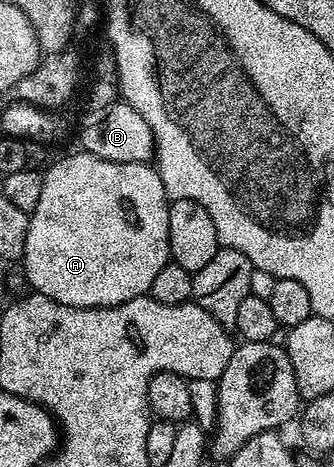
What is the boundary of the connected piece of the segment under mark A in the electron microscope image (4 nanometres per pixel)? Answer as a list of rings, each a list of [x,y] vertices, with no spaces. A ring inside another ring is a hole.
[[[76,153],[53,163],[49,171],[44,172],[43,194],[39,196],[39,205],[29,215],[29,228],[27,229],[27,245],[25,246],[25,275],[34,292],[46,295],[51,301],[59,301],[63,305],[72,307],[114,307],[120,303],[126,303],[137,299],[140,295],[148,295],[151,289],[151,281],[155,281],[159,269],[163,269],[169,258],[169,234],[167,233],[167,217],[169,216],[170,198],[165,194],[165,186],[161,180],[156,166],[149,163],[112,163],[103,161],[94,155]]]

